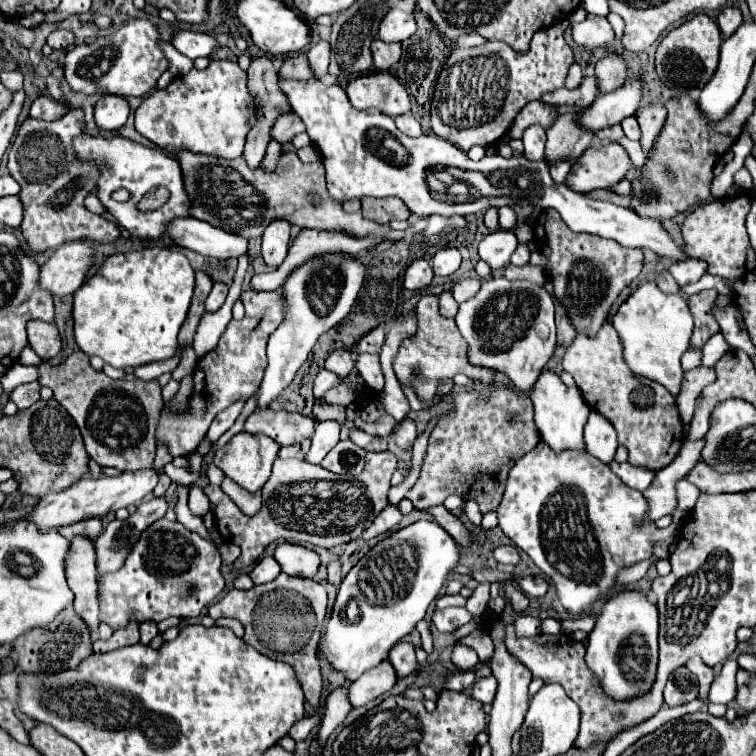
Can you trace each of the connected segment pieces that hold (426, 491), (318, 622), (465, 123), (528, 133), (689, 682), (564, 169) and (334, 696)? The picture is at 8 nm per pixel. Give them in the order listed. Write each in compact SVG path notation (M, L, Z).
M494 389L492 395L486 401L482 401L476 391L460 393L456 395L456 411L448 413L430 433L428 451L422 463L420 477L416 485L406 493L406 499L410 499L416 509L428 509L428 507L440 505L448 495L458 493L464 499L476 499L480 503L480 511L486 513L498 507L500 495L504 491L506 475L514 467L516 459L532 451L536 443L540 443L540 433L536 431L536 425L532 421L532 401L528 395L520 393L518 397L510 389Z
M280 573L274 581L264 585L254 585L248 591L232 589L216 605L208 609L212 619L234 617L238 619L246 633L244 641L266 657L294 665L296 677L304 689L306 701L318 709L322 691L322 673L318 659L318 643L326 629L326 589L314 579L290 577Z
M568 21L554 23L534 35L528 53L516 53L502 41L488 41L482 47L454 49L436 81L436 91L430 105L432 131L468 151L472 145L492 145L500 141L510 129L518 111L534 101L542 99L546 91L564 87L574 55L562 33Z
M532 125L524 131L524 157L530 161L544 159L544 143L546 143L546 131L538 125Z
M678 667L668 677L668 683L664 689L664 703L668 707L678 707L678 705L690 703L696 697L698 697L696 675L692 675L692 671L688 671L686 667Z
M562 161L562 163L556 163L554 167L550 167L550 175L552 175L554 183L558 183L558 185L564 183L568 171L570 171L570 163L568 161Z
M344 679L344 685L330 693L330 697L326 701L326 709L324 709L324 717L322 717L320 729L318 729L318 735L316 735L318 747L326 745L330 733L346 719L348 711L352 709L352 705L348 701L348 687L350 687L350 681Z

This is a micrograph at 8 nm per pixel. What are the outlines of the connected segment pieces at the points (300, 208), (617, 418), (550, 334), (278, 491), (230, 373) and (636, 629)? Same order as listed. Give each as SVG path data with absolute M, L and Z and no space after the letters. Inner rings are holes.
M180 151L178 161L184 171L188 195L192 195L192 217L208 221L224 231L244 235L246 239L260 237L266 225L274 219L286 219L298 227L344 231L354 237L366 237L370 233L386 235L392 231L390 225L372 223L362 215L344 213L340 203L332 203L332 199L328 199L324 165L320 161L306 165L294 151L280 157L280 163L272 175L266 175L262 169L248 169L242 157L228 161L220 157ZM312 195L320 199L320 205L312 203Z
M606 323L592 339L578 335L566 349L562 367L574 377L588 405L612 421L618 433L618 443L630 453L628 463L660 471L674 461L684 443L684 425L680 421L676 399L660 383L634 375L626 367L620 351L620 339L610 323Z
M504 277L484 279L478 295L460 305L456 325L470 345L472 363L504 371L518 391L526 391L536 383L556 349L554 299L544 287L524 281L508 281Z
M390 451L368 453L366 467L360 475L336 475L322 465L312 465L300 459L276 459L268 483L262 487L262 509L254 517L246 517L228 495L216 485L204 487L214 515L216 529L224 543L234 543L242 549L234 561L234 569L252 565L268 543L276 539L296 541L300 545L336 547L358 539L374 521L374 517L388 505L388 491L392 473L398 469L396 457Z
M244 291L242 303L246 307L246 315L236 321L232 319L222 333L216 349L206 353L202 359L198 359L196 371L192 375L192 395L184 403L184 411L174 411L168 407L168 403L162 407L160 421L156 427L156 443L166 445L172 457L188 457L196 451L196 447L202 441L202 435L208 431L214 417L230 407L236 401L248 401L256 387L260 385L260 379L266 369L266 343L268 337L278 329L278 325L284 321L288 305L282 299L282 291Z
M638 591L612 595L588 637L586 665L612 701L628 701L648 693L658 669L658 611L654 599Z

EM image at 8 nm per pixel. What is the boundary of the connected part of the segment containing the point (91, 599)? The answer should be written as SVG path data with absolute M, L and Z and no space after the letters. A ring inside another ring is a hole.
M78 537L72 541L72 551L66 563L66 579L74 591L74 611L88 625L92 637L96 637L100 623L98 609L98 573L96 573L96 553L90 539Z

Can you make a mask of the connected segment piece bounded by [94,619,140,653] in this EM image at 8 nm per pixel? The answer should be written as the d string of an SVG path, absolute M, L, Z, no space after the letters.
M130 621L126 627L116 629L114 635L108 641L94 641L94 653L108 653L120 647L128 647L128 645L136 645L140 643L140 631L138 631L138 621Z

